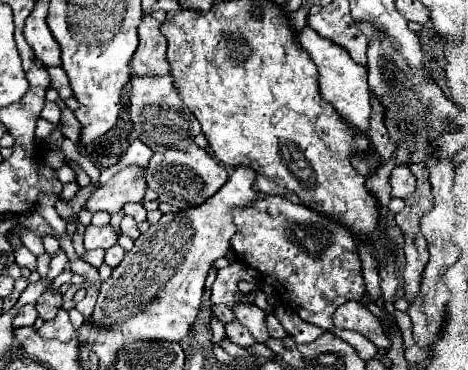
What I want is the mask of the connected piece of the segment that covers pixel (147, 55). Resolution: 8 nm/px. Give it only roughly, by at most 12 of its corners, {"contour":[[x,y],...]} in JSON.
{"contour":[[142,17],[132,71],[168,75],[166,39]]}

